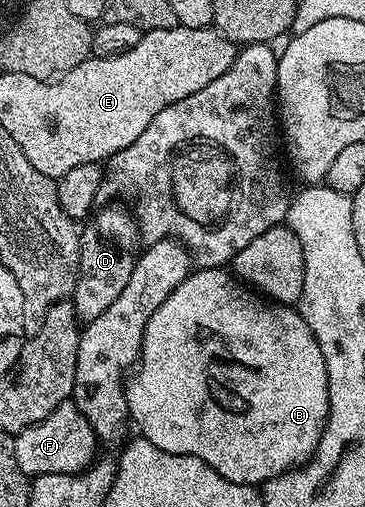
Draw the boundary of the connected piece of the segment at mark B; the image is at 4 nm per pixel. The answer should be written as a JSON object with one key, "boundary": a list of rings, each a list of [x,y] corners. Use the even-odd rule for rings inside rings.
{"boundary":[[[200,267],[189,272],[185,281],[178,283],[178,287],[174,287],[166,303],[162,303],[162,307],[158,307],[158,311],[150,315],[142,339],[140,360],[126,381],[126,403],[129,418],[134,425],[136,421],[137,427],[140,428],[137,429],[139,436],[146,438],[154,447],[162,451],[170,451],[174,455],[194,455],[210,467],[214,467],[214,471],[218,471],[222,479],[230,479],[230,483],[260,487],[265,481],[280,477],[283,473],[312,460],[320,437],[324,434],[324,426],[328,423],[326,359],[322,355],[322,347],[318,347],[318,339],[314,339],[314,331],[310,331],[310,327],[304,322],[303,312],[297,311],[291,305],[279,304],[253,291],[243,281],[233,276],[227,268]]]}

